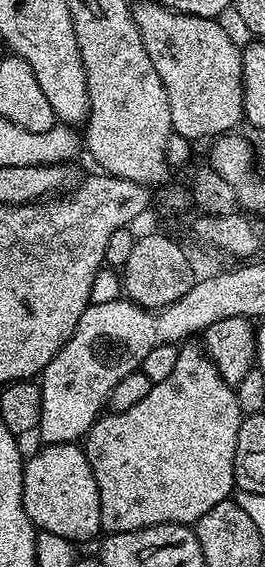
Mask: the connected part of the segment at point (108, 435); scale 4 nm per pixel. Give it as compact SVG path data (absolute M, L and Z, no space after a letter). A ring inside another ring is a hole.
M183 345L176 356L172 376L153 383L148 396L132 404L132 408L103 413L86 434L84 449L100 492L102 530L119 534L165 522L196 524L208 508L227 501L236 490L236 436L243 417L234 387L223 380L201 345Z

